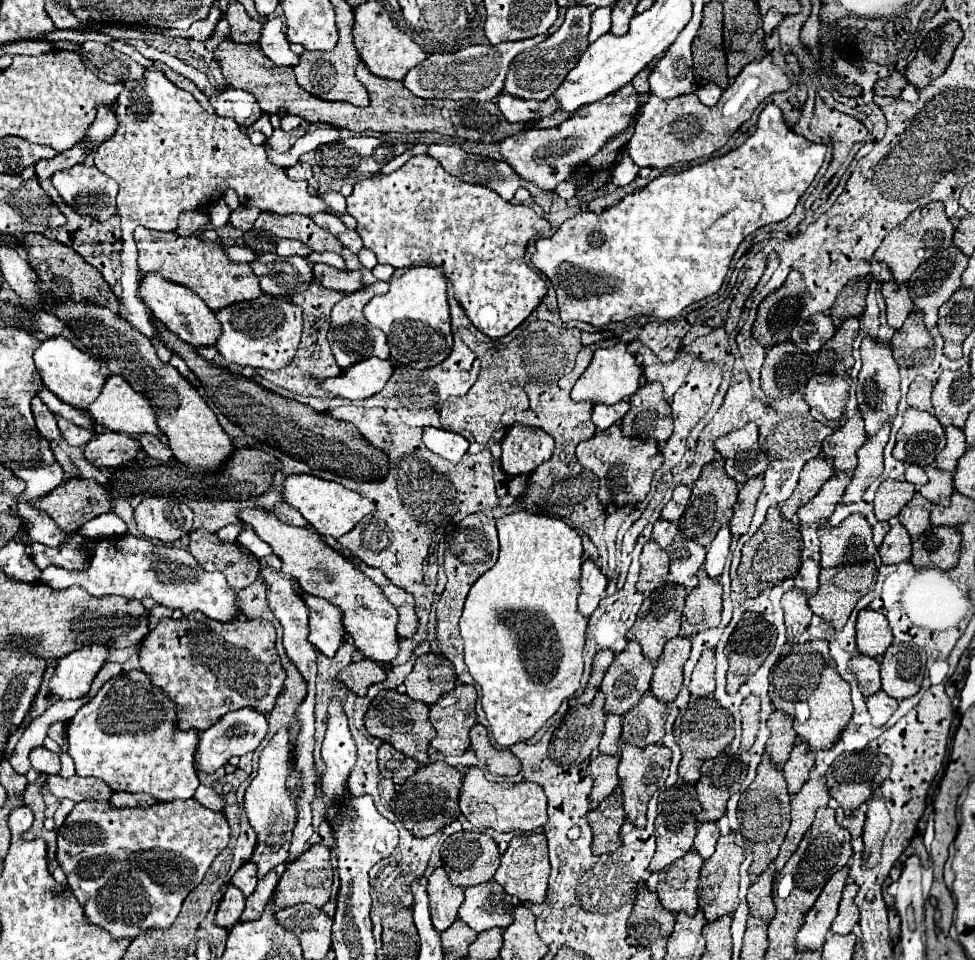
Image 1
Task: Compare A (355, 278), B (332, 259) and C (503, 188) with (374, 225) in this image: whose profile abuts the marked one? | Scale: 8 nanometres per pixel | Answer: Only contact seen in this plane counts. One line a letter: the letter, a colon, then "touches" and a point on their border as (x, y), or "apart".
A: apart
B: apart
C: touches (467, 181)

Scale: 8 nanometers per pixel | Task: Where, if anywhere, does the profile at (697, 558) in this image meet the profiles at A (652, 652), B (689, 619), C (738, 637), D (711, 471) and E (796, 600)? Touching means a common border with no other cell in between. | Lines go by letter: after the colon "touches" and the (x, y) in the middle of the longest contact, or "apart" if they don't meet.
A: touches (679, 583)
B: touches (697, 580)
C: apart
D: touches (693, 539)
E: apart

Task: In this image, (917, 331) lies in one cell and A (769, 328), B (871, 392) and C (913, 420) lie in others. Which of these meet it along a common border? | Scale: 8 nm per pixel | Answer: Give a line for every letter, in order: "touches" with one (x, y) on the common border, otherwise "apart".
A: apart
B: touches (892, 354)
C: apart

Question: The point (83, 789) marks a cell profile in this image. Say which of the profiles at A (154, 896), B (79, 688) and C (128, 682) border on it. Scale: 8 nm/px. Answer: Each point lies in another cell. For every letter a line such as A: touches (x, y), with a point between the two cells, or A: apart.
A: touches (93, 799)
B: apart
C: touches (97, 777)

